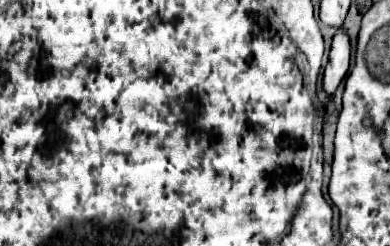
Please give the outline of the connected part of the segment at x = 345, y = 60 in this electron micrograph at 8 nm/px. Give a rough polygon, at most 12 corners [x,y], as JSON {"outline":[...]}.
{"outline":[[336,28],[324,90],[332,96],[350,64],[350,36]]}

